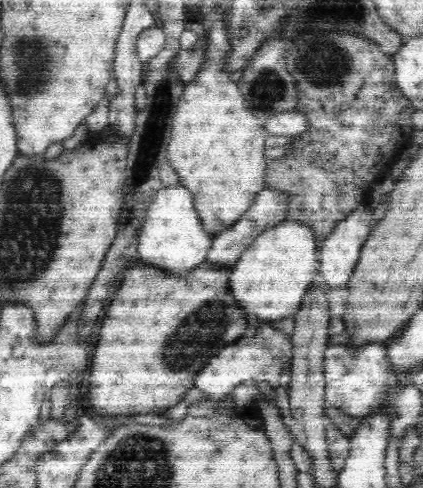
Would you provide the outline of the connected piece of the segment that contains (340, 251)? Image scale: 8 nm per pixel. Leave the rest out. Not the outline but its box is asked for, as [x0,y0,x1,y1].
[318,204,373,289]

